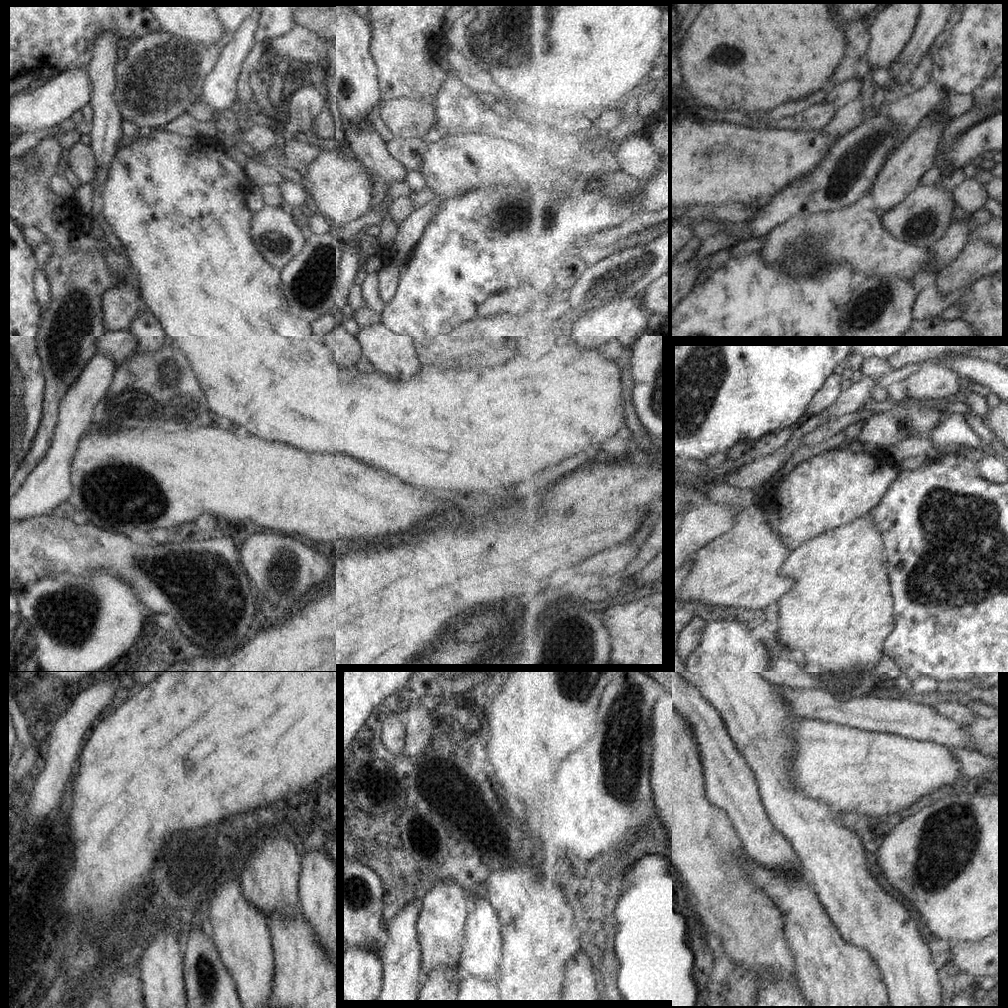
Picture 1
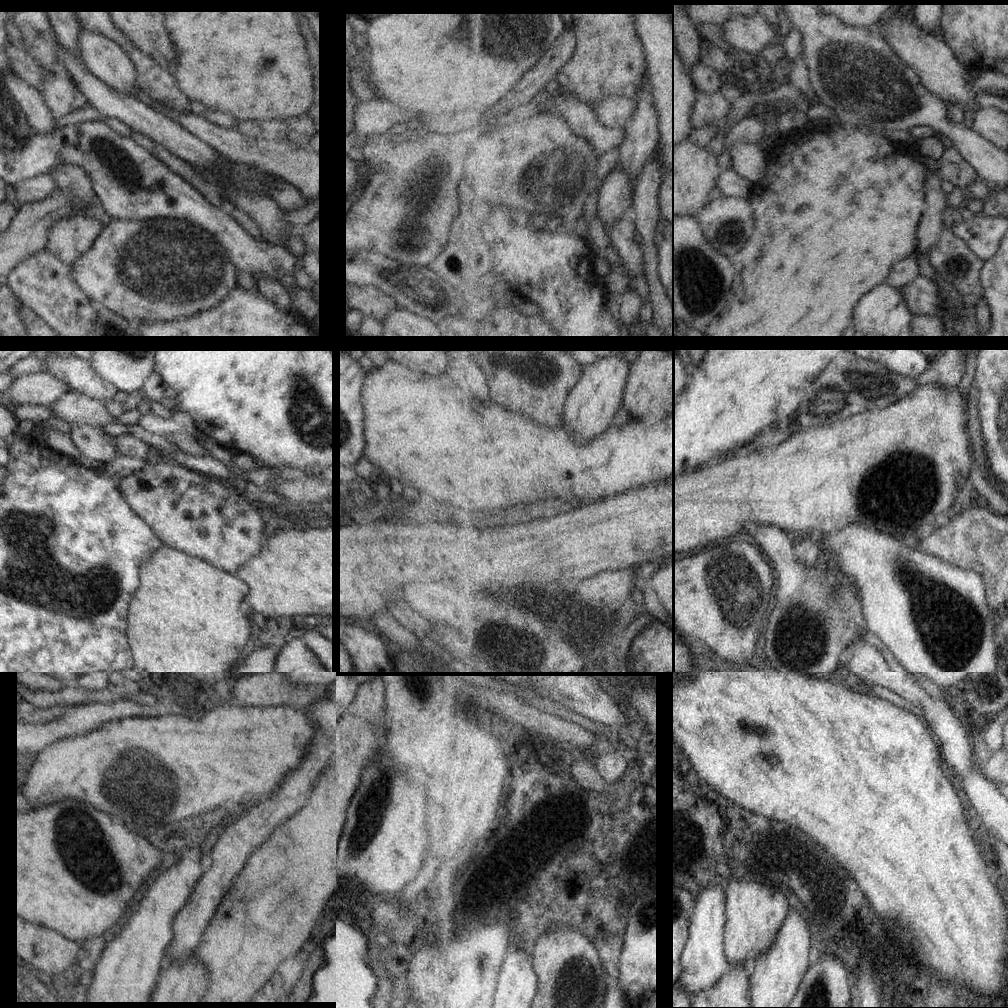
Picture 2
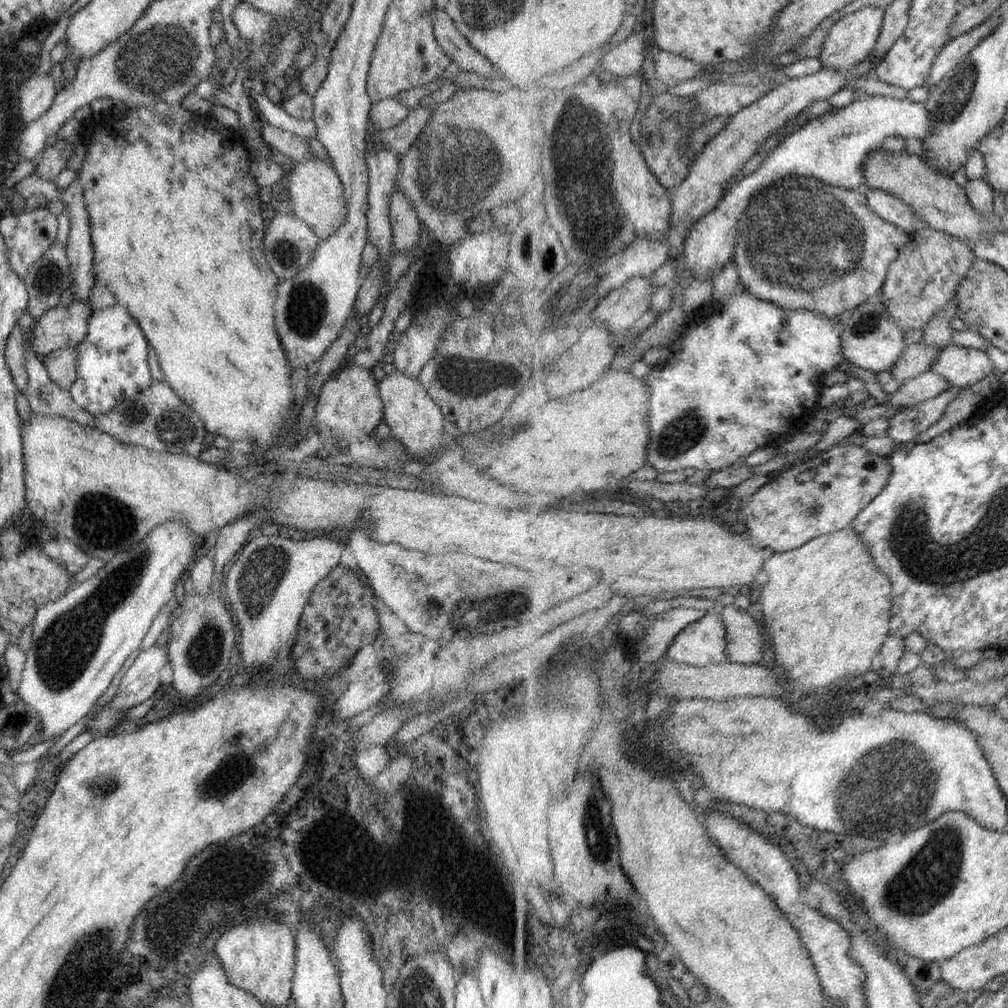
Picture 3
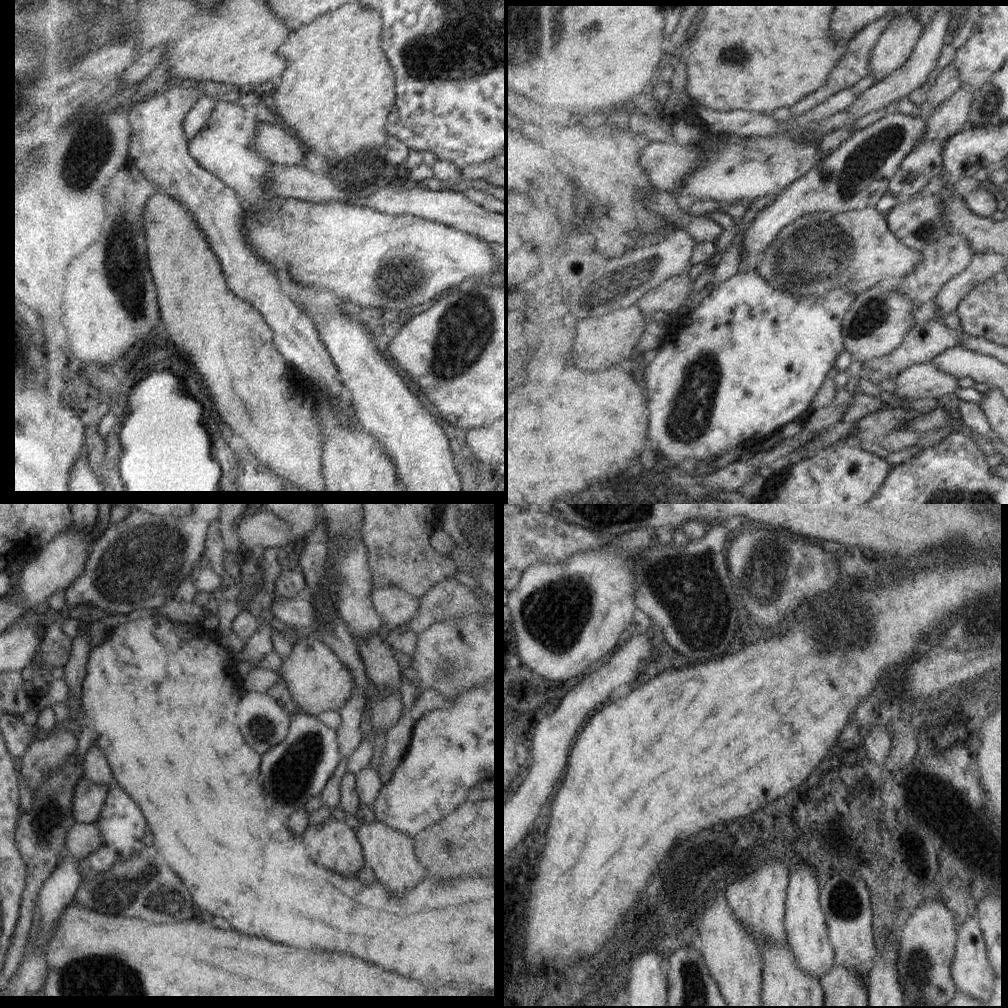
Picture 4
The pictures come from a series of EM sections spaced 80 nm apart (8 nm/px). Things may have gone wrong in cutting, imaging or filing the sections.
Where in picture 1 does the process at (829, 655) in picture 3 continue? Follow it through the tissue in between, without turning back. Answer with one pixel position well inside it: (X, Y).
(842, 611)

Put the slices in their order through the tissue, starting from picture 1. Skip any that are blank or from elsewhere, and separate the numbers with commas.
1, 4, 2, 3

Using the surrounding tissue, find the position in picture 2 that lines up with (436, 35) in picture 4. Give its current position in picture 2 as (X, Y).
(75, 570)

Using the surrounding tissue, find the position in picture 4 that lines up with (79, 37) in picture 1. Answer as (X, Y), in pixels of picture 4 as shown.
(59, 523)

